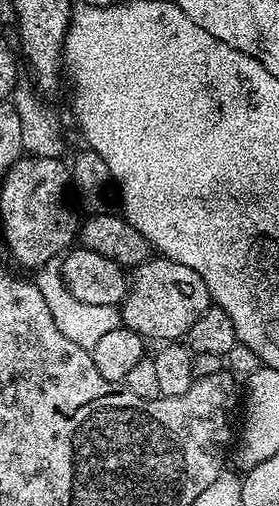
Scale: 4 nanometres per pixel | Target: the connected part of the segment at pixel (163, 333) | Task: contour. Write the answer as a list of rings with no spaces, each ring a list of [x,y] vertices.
[[[150,256],[143,264],[139,264],[129,278],[129,291],[125,293],[125,301],[121,303],[121,321],[128,330],[134,330],[146,340],[161,338],[162,343],[184,339],[185,333],[207,312],[211,304],[207,284],[203,284],[203,276],[187,264],[179,264],[170,258]]]

